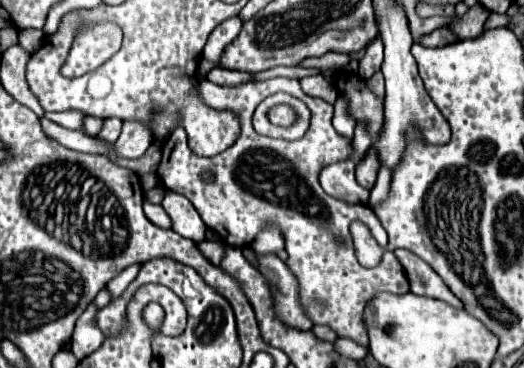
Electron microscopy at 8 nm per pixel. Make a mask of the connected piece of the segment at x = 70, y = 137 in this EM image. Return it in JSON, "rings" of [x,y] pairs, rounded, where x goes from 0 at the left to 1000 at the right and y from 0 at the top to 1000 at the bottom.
{"rings":[[[80,321],[80,348],[84,348],[84,359],[88,359],[99,380],[115,386],[118,397],[126,397],[126,402],[134,402],[134,408],[172,413],[172,418],[198,418],[198,402],[195,402],[183,380],[176,380],[172,370],[164,370],[164,364],[156,364],[156,359],[141,359],[141,353],[118,348],[115,337],[103,337],[99,326],[88,326],[88,321]]]}

